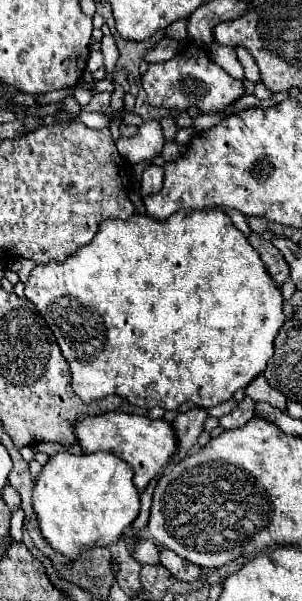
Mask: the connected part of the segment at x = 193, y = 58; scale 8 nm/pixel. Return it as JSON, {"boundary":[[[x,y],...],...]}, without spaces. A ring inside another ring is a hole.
{"boundary":[[[189,46],[179,52],[173,60],[161,64],[149,64],[149,70],[143,76],[143,88],[147,92],[147,102],[155,108],[177,108],[189,110],[197,108],[203,114],[215,114],[227,110],[235,100],[245,94],[241,80],[229,76],[221,66],[217,66],[209,54],[197,46]]]}

